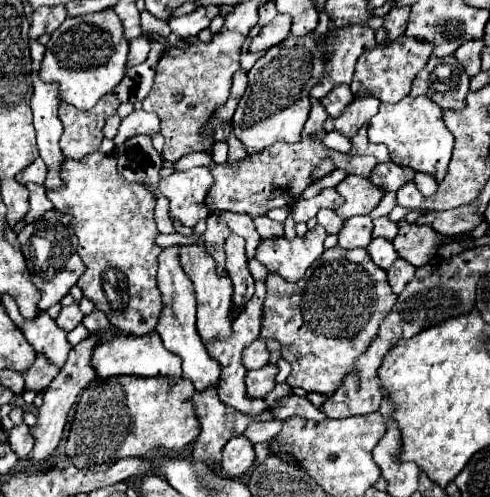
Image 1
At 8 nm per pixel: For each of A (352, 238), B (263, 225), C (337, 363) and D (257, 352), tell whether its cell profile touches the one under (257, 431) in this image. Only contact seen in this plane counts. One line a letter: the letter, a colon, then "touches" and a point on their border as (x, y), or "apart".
A: apart
B: apart
C: apart
D: apart

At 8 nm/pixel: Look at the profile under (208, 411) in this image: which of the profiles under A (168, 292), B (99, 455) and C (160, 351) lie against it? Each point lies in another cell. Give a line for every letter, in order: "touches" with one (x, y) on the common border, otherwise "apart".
A: touches (205, 389)
B: touches (197, 416)
C: apart

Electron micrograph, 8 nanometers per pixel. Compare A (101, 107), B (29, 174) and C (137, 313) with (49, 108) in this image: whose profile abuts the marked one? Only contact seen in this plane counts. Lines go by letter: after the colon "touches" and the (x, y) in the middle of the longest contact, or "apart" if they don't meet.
A: touches (63, 129)
B: touches (46, 167)
C: touches (60, 177)

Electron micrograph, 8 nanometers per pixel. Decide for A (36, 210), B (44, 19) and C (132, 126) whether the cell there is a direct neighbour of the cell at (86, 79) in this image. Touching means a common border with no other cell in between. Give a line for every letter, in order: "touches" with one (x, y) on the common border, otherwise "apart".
A: apart
B: touches (59, 25)
C: apart

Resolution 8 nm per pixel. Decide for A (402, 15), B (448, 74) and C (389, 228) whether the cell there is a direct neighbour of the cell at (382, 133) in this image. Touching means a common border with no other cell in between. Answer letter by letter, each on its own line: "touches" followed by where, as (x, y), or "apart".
A: apart
B: touches (429, 98)
C: apart

